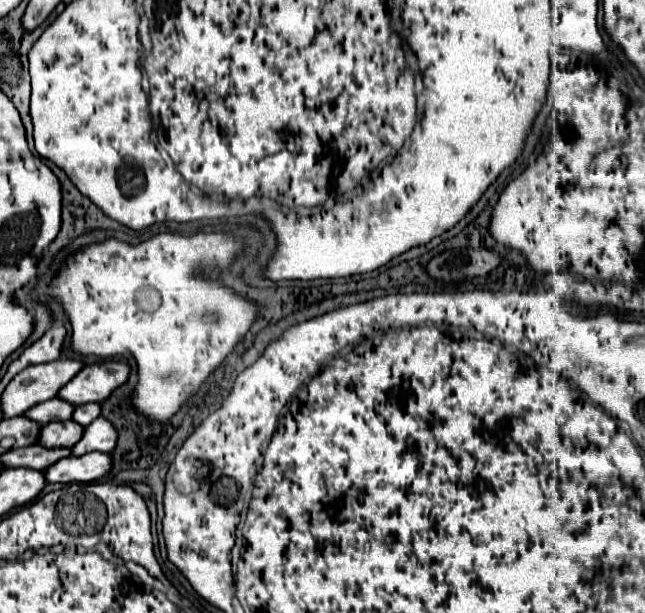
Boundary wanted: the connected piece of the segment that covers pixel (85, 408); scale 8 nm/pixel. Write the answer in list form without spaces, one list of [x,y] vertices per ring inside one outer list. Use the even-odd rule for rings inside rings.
[[[91,402],[91,404],[81,404],[81,406],[77,406],[75,412],[71,414],[71,420],[75,420],[75,422],[81,424],[81,426],[87,426],[87,424],[91,424],[91,420],[95,420],[97,416],[101,416],[101,408],[99,408],[99,404]]]

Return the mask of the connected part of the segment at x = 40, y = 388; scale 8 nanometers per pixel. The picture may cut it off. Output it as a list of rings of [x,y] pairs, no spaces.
[[[53,360],[21,370],[3,390],[3,418],[21,416],[27,408],[55,398],[59,388],[67,384],[83,364],[79,360]]]

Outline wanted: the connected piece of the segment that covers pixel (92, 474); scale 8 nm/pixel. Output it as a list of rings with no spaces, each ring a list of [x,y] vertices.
[[[91,452],[83,456],[67,456],[63,460],[57,460],[51,464],[51,468],[45,468],[45,480],[47,482],[93,482],[101,476],[105,476],[111,470],[111,456],[103,452]]]

